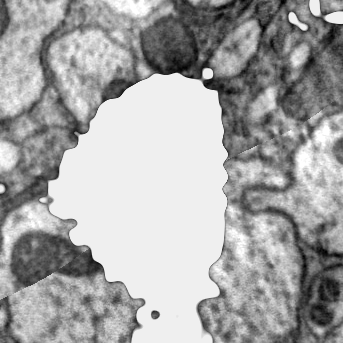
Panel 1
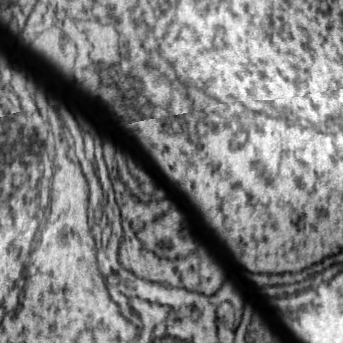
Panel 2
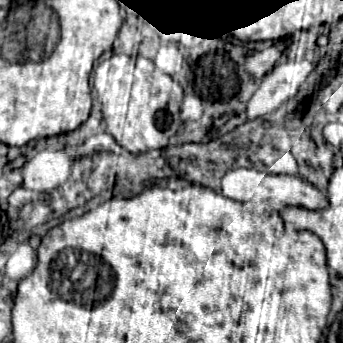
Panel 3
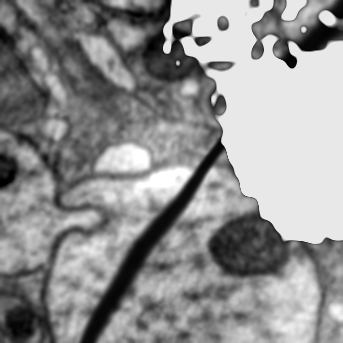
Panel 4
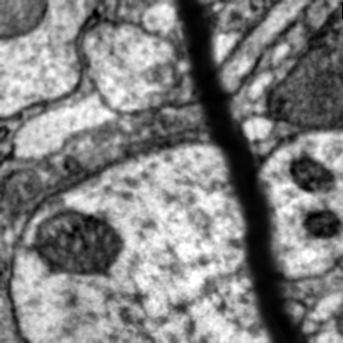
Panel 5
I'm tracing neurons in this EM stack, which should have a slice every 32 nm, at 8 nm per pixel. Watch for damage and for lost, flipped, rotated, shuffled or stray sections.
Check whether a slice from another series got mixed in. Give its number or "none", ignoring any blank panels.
2

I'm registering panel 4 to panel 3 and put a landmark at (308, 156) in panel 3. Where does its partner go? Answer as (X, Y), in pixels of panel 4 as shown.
(82, 155)

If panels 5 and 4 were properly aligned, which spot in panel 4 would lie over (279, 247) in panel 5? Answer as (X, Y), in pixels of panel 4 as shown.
(21, 245)

